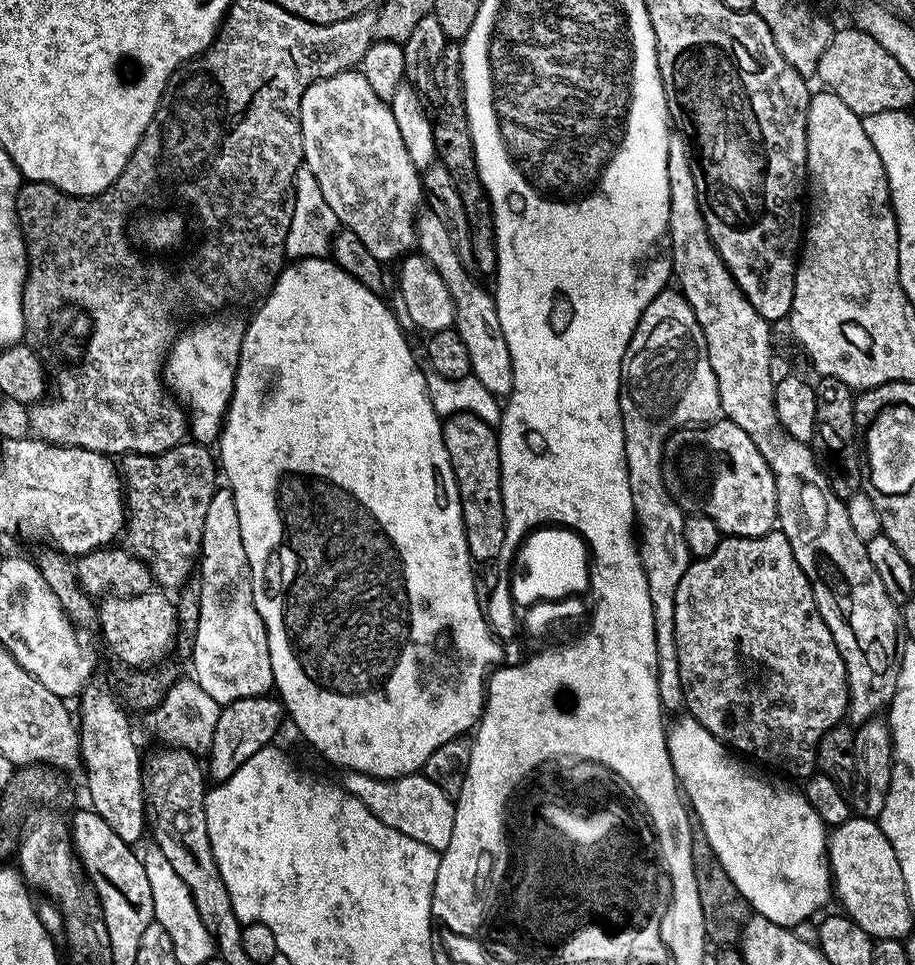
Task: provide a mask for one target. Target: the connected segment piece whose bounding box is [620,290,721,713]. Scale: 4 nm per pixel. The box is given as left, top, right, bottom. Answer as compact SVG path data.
M679 291L659 292L654 302L646 306L630 338L620 375L620 413L624 427L626 466L630 478L630 498L636 515L634 524L638 529L640 565L642 570L646 570L646 586L650 590L650 606L654 610L654 638L658 646L656 677L660 707L669 713L679 713L684 708L684 691L682 678L678 674L678 642L674 642L674 594L678 594L678 582L682 582L682 574L686 574L690 557L684 537L686 513L677 506L664 484L664 444L679 428L704 426L721 415L718 382L714 378L714 366L710 366L704 331L702 326L698 326L698 318L694 318L694 310L688 305L687 298Z

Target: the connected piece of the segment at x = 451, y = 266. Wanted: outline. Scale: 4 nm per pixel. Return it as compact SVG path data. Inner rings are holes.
M424 210L417 215L415 247L418 249L419 255L426 257L430 264L438 270L438 274L442 277L442 282L446 283L446 288L450 291L455 308L453 328L462 338L462 342L465 343L466 350L469 351L471 375L478 378L480 383L497 398L507 397L513 388L513 363L510 362L509 347L506 346L506 338L503 337L501 323L498 322L495 297L489 289L488 291L484 290L473 280L473 273L464 267L464 263L458 258L457 251L454 250L454 242L450 242L450 233L447 232L442 218L438 218L434 213Z

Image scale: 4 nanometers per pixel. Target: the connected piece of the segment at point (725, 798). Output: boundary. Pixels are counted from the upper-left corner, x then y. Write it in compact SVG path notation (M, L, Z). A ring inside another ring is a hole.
M684 714L681 715L679 719L680 718L681 720L678 721L673 728L671 725L666 732L670 762L674 766L674 774L676 775L679 787L682 789L683 795L686 797L687 803L690 805L691 811L698 821L698 826L706 834L706 838L710 842L710 846L714 850L718 862L722 862L726 874L730 874L730 882L734 882L734 886L738 886L742 898L748 903L749 909L751 909L755 915L765 916L766 918L770 918L770 922L778 922L778 926L790 929L794 929L798 923L811 921L813 917L815 917L815 912L818 911L828 899L831 901L834 896L832 869L828 867L828 837L830 832L822 822L822 818L818 818L818 814L814 814L814 806L810 806L810 802L806 802L803 791L796 789L795 792L790 785L779 784L778 781L771 780L768 776L763 776L763 774L759 772L759 770L761 771L759 767L753 766L747 759L737 755L727 744L724 744L718 738L714 738L714 734L710 734L710 730L706 730L706 726L699 724L694 717Z

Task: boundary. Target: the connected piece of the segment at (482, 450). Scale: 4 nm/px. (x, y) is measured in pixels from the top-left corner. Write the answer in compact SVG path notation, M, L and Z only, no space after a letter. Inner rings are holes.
M471 412L454 413L443 421L442 427L446 454L452 463L456 485L460 491L468 549L473 561L495 561L506 538L506 518L500 489L502 474L497 429Z

